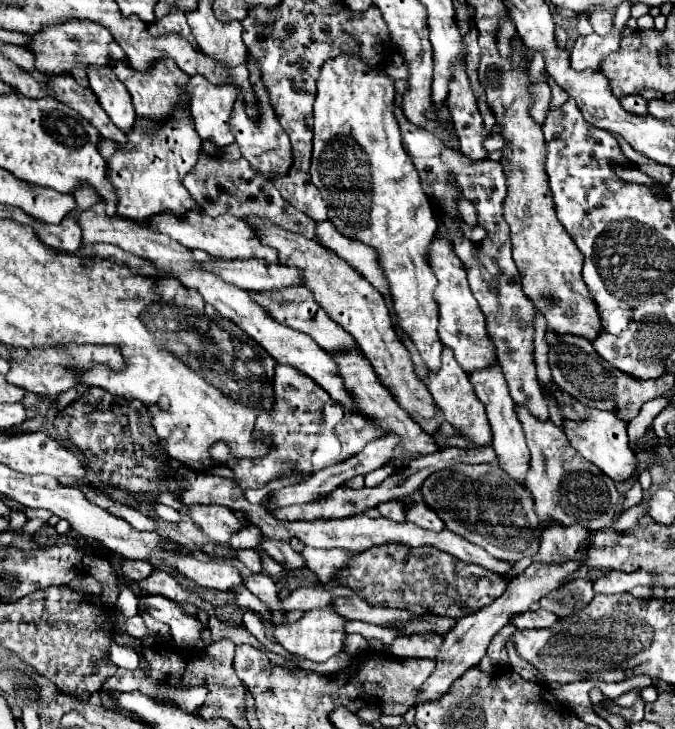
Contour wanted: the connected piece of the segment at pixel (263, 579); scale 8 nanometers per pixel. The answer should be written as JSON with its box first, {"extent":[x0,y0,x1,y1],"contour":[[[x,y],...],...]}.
{"extent":[244,574,284,624],"contour":[[[252,574],[252,576],[246,578],[244,586],[274,610],[272,612],[274,614],[274,624],[284,620],[282,610],[280,610],[280,598],[276,594],[276,582],[274,582],[272,576],[268,576],[268,574]]]}

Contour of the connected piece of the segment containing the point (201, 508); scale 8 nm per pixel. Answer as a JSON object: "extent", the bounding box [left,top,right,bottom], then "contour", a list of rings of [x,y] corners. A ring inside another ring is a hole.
{"extent":[188,504,248,544],"contour":[[[192,504],[188,506],[188,512],[194,524],[198,524],[204,530],[212,544],[224,544],[236,530],[248,526],[246,518],[236,518],[236,514],[226,506]]]}

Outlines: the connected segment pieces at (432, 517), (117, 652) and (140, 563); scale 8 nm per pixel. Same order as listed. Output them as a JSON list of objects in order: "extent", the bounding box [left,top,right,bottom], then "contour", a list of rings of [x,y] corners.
[{"extent":[408,502,444,532],"contour":[[[416,502],[416,506],[412,506],[412,510],[408,510],[408,522],[418,524],[420,528],[428,528],[434,532],[444,530],[444,522],[438,518],[438,514],[434,510],[428,510],[428,506],[424,502]]]},{"extent":[110,640,138,670],"contour":[[[112,640],[112,646],[110,646],[110,660],[118,668],[126,668],[126,670],[136,670],[136,666],[138,666],[138,654],[128,646],[116,644],[114,640]]]},{"extent":[122,560,152,582],"contour":[[[130,560],[122,564],[122,576],[126,582],[138,582],[144,580],[152,572],[152,566],[144,560]]]}]

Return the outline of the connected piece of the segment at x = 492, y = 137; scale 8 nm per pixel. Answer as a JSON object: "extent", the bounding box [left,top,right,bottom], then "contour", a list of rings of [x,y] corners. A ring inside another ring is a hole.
{"extent":[483,134,504,152],"contour":[[[490,134],[488,137],[484,139],[483,146],[488,150],[488,152],[493,152],[497,150],[501,150],[504,145],[504,138],[498,134]]]}

